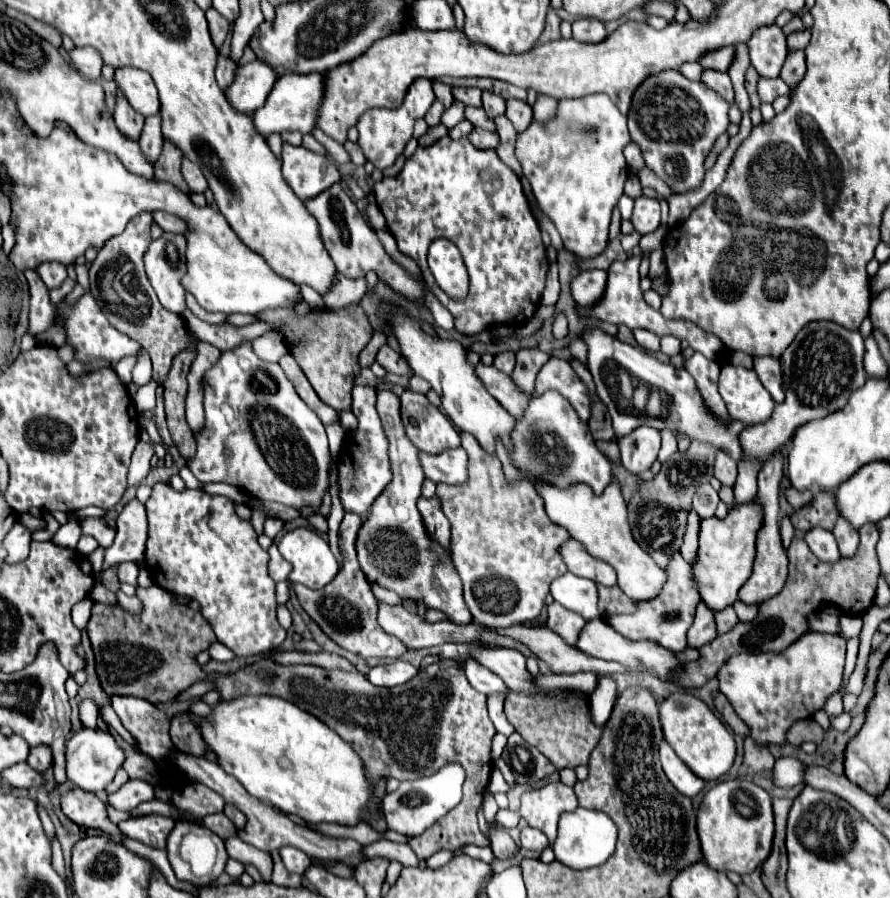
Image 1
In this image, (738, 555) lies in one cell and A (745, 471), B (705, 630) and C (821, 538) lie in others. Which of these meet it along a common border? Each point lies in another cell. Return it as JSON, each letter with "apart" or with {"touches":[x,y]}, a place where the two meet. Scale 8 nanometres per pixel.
{"A":{"touches":[742,504]},"B":{"touches":[707,607]},"C":"apart"}

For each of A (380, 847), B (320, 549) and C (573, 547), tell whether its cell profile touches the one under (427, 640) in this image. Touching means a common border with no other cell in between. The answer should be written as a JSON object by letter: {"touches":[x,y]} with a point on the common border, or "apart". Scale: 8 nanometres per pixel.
{"A":"apart","B":"apart","C":"apart"}

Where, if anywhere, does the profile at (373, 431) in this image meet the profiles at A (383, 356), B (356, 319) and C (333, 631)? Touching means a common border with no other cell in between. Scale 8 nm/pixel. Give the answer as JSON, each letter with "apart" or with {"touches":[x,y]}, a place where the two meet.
{"A":"apart","B":{"touches":[351,397]},"C":{"touches":[355,512]}}

